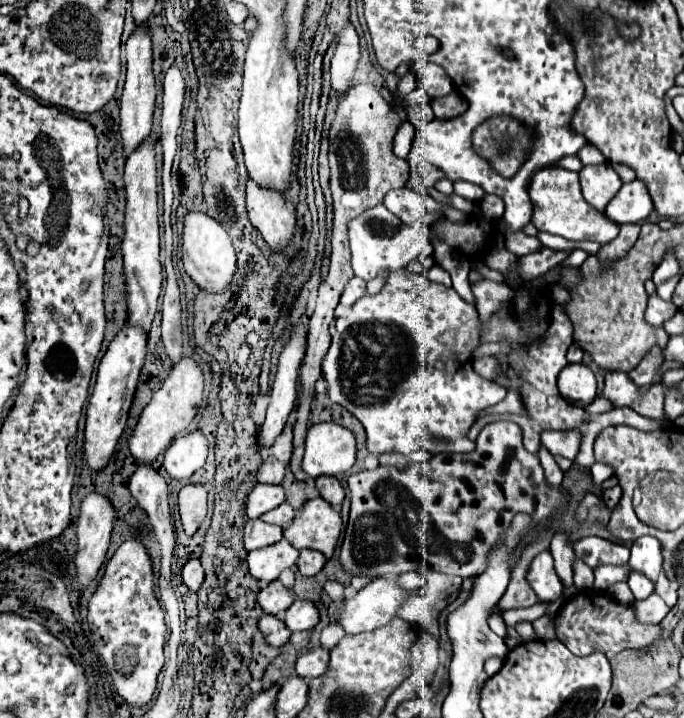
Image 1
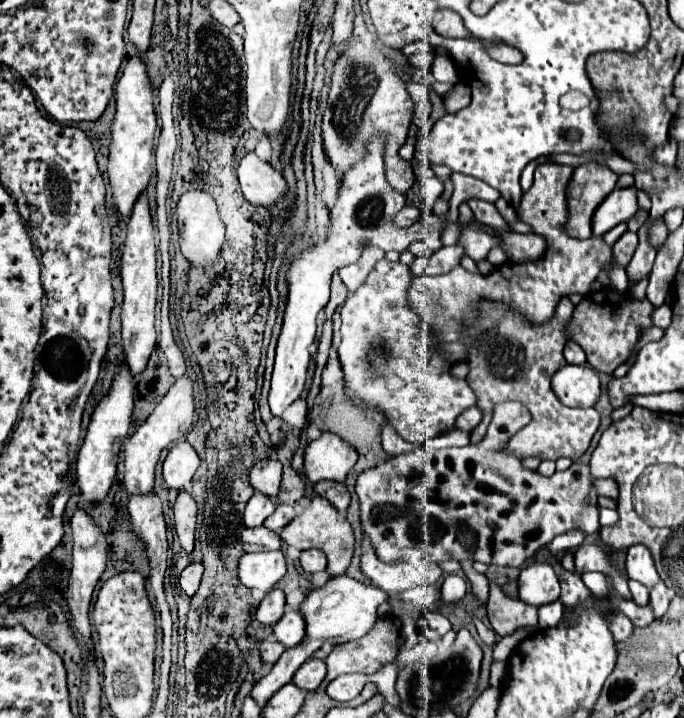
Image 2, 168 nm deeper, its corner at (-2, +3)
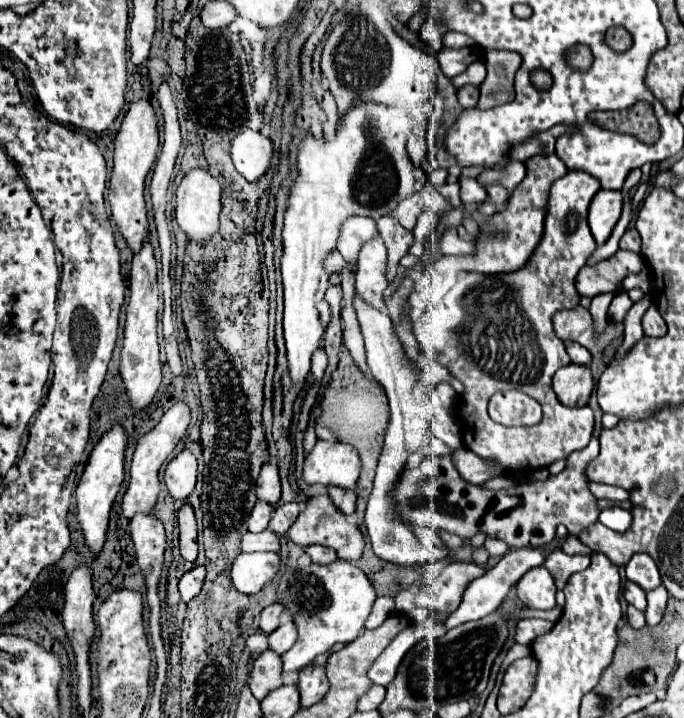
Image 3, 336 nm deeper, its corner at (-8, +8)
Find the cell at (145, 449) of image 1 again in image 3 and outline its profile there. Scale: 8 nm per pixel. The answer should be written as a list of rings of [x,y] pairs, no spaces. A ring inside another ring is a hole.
[[[178,401],[174,407],[170,407],[164,413],[160,423],[150,433],[140,437],[136,451],[134,451],[134,457],[132,457],[132,465],[130,465],[130,485],[128,485],[128,491],[122,499],[122,511],[124,511],[126,519],[132,519],[136,513],[154,513],[154,505],[156,505],[156,499],[160,493],[158,471],[160,471],[162,463],[174,451],[178,441],[184,437],[188,423],[190,423],[190,409],[184,401]]]

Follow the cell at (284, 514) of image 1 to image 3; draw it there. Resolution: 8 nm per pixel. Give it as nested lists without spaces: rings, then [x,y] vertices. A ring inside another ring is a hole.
[[[284,503],[284,505],[276,507],[272,513],[272,519],[270,519],[270,529],[276,535],[284,535],[290,529],[290,525],[296,521],[298,513],[300,513],[298,503]]]

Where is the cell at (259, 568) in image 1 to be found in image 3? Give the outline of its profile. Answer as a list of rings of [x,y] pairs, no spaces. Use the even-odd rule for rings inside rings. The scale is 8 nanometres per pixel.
[[[240,553],[232,563],[230,579],[240,593],[254,595],[274,579],[278,569],[278,553]]]

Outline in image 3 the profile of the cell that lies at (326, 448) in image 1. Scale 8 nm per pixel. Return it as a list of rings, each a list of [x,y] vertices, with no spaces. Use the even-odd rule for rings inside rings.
[[[318,441],[308,453],[302,477],[308,485],[336,485],[342,489],[354,489],[360,475],[360,457],[348,443]]]

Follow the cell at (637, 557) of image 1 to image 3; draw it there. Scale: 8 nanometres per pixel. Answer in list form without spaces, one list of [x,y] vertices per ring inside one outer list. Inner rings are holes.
[[[636,553],[628,561],[626,577],[628,577],[628,581],[640,585],[644,591],[652,591],[662,583],[654,559],[650,555],[646,555],[646,553]]]

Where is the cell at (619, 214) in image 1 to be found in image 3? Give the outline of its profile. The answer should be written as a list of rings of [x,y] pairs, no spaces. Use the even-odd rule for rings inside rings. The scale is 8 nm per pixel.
[[[598,191],[588,207],[588,225],[592,237],[598,245],[604,245],[610,237],[616,221],[622,211],[622,193],[620,191]]]

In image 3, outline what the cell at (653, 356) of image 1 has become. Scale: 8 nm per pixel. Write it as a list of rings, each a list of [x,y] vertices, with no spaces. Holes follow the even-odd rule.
[[[644,293],[644,297],[638,301],[638,303],[634,303],[632,307],[630,307],[630,311],[626,313],[626,317],[624,317],[624,343],[622,343],[622,347],[616,351],[616,357],[620,359],[638,339],[642,339],[644,337],[644,331],[642,331],[642,315],[646,313],[646,309],[650,307],[650,295],[648,293]]]

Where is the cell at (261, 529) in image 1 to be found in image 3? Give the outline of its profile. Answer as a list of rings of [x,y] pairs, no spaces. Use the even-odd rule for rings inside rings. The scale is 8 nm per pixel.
[[[270,529],[262,531],[262,533],[244,533],[240,549],[244,553],[254,553],[254,551],[278,551],[280,549],[280,541],[278,535],[272,533]]]

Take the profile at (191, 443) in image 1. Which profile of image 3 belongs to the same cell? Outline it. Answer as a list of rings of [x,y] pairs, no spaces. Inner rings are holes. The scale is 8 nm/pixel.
[[[180,451],[164,471],[164,483],[172,499],[186,501],[196,485],[196,457],[190,451]]]

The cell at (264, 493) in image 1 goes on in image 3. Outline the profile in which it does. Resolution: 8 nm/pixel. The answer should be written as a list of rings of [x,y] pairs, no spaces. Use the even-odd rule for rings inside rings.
[[[258,501],[256,507],[254,507],[252,513],[250,513],[250,519],[248,519],[248,531],[260,533],[260,531],[268,529],[268,521],[270,521],[270,517],[272,517],[272,511],[274,511],[272,505],[260,503],[260,501]]]

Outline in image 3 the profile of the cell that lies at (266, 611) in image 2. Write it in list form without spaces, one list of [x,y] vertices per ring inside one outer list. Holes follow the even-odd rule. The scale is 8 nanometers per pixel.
[[[272,603],[272,605],[264,607],[262,613],[260,613],[260,621],[258,621],[260,631],[264,631],[264,633],[276,631],[278,629],[278,617],[280,617],[282,611],[284,611],[282,603]]]

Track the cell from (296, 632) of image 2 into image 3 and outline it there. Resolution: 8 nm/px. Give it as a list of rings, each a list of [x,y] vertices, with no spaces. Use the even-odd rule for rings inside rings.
[[[288,621],[286,625],[278,627],[274,633],[268,635],[268,649],[272,649],[278,655],[284,655],[296,641],[296,627],[292,621]]]

